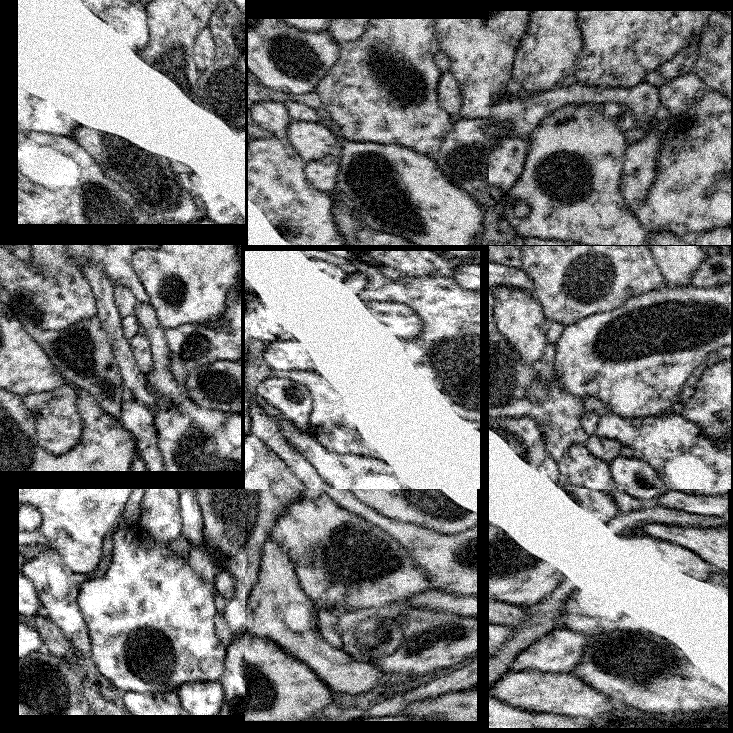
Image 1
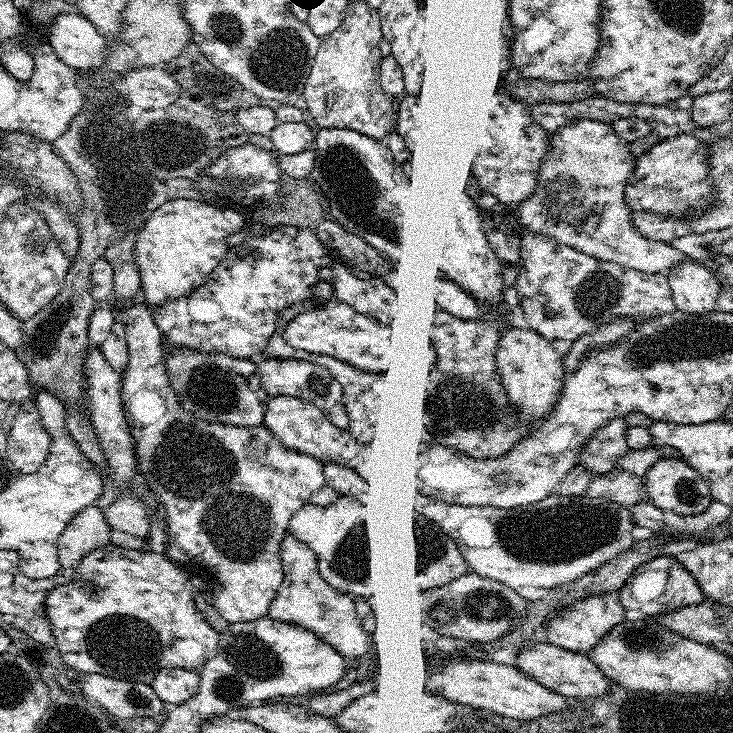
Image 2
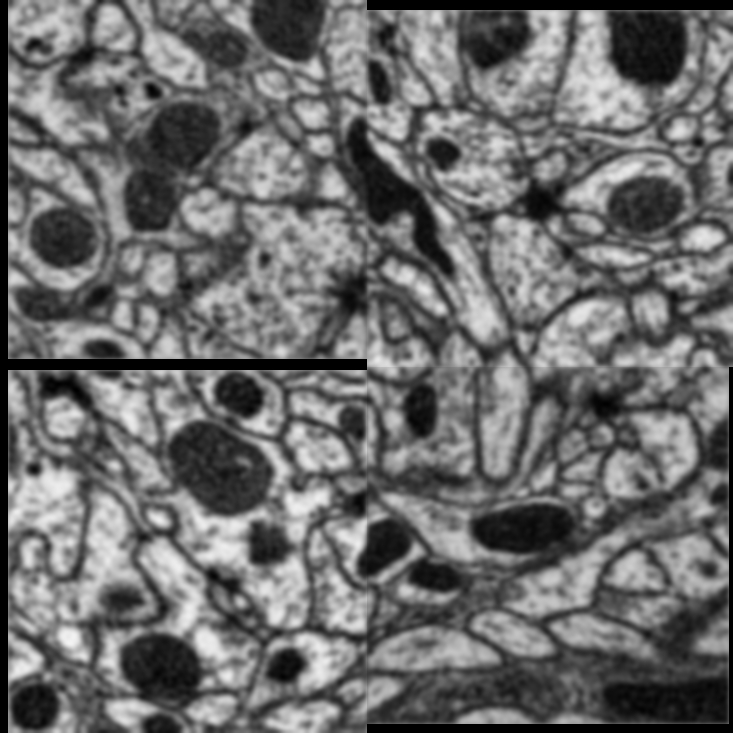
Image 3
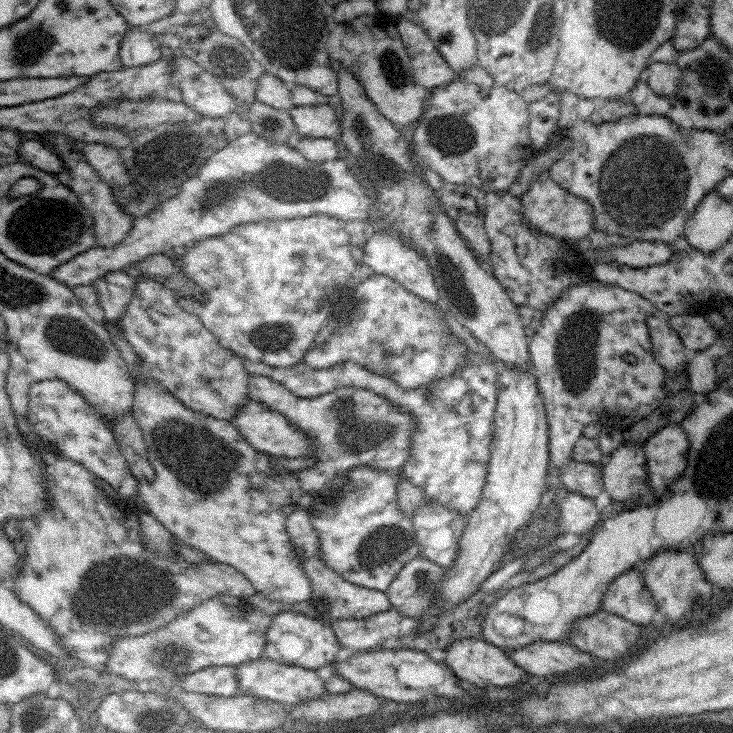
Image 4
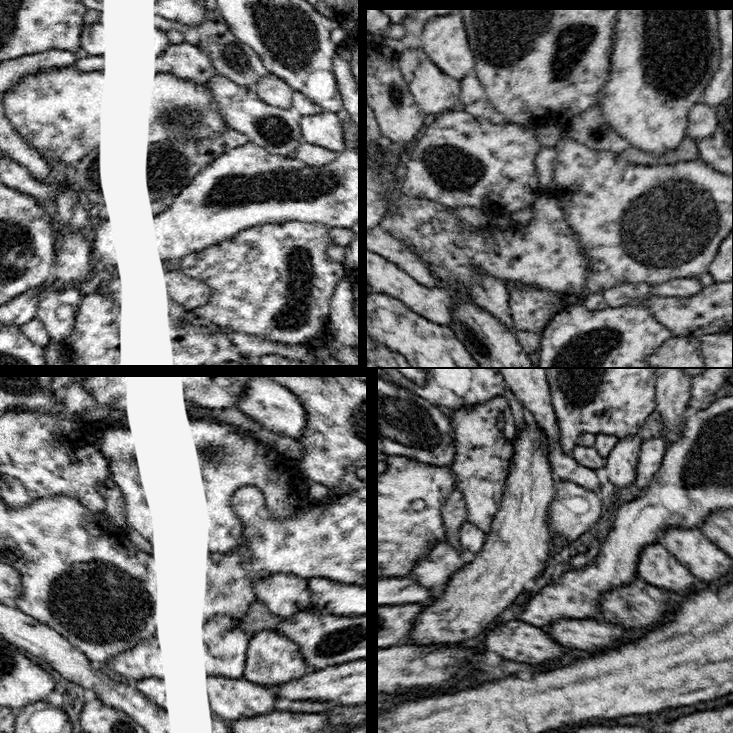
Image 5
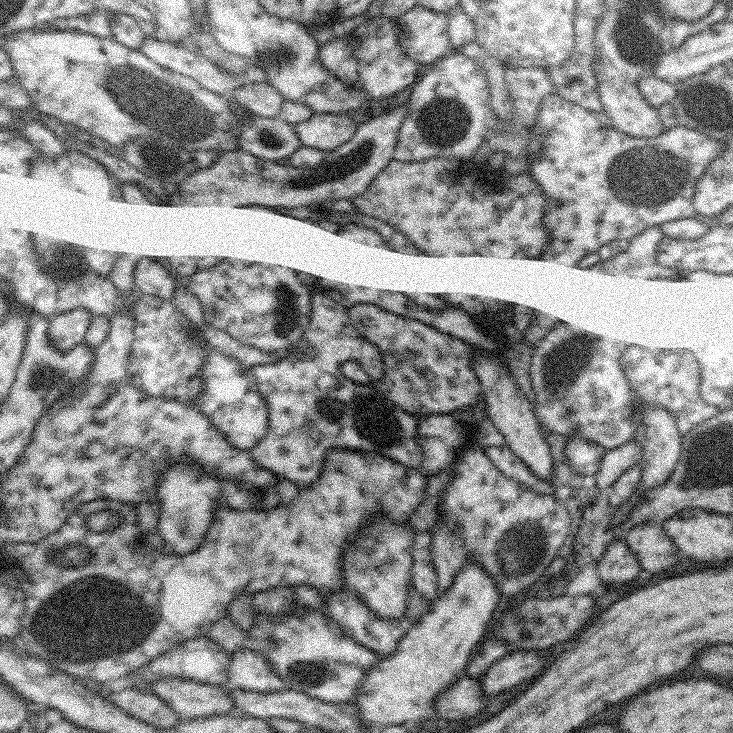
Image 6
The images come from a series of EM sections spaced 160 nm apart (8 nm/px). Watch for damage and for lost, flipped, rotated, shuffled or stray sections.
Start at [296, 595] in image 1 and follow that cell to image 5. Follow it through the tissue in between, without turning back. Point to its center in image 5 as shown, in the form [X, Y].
[358, 601]

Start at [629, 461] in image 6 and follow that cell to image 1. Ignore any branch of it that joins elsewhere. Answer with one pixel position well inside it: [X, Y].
[634, 478]

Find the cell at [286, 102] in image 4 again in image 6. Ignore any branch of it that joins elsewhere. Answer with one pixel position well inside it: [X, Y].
[261, 100]

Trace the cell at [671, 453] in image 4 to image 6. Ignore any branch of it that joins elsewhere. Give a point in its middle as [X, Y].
[625, 486]

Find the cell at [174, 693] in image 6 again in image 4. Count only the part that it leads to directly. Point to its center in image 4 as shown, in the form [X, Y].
[265, 678]

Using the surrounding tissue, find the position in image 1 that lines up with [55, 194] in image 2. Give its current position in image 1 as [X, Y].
[94, 208]

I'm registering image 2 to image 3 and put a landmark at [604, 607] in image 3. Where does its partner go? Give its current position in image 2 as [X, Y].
[630, 615]

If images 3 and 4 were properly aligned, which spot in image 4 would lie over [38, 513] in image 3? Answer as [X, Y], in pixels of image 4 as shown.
[34, 509]

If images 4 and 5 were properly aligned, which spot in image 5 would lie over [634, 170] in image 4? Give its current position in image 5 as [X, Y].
[665, 215]

